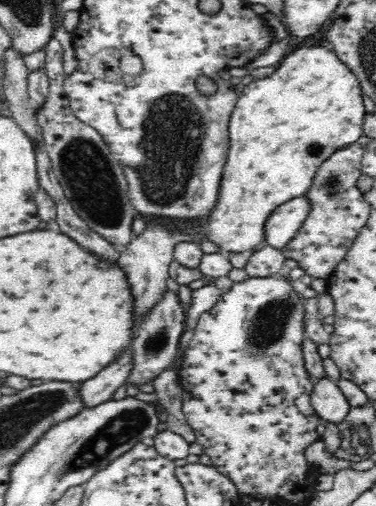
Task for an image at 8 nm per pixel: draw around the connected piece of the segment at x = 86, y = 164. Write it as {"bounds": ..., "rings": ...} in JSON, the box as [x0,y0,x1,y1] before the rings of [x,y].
{"bounds":[35,37,140,246],"rings":[[[53,37],[48,41],[45,52],[49,88],[45,100],[37,107],[35,117],[42,131],[52,170],[75,212],[86,221],[91,231],[102,235],[114,245],[126,246],[134,236],[132,220],[140,213],[130,201],[121,163],[110,151],[102,134],[73,114],[63,88],[63,79],[66,77],[62,67],[64,51]]]}

